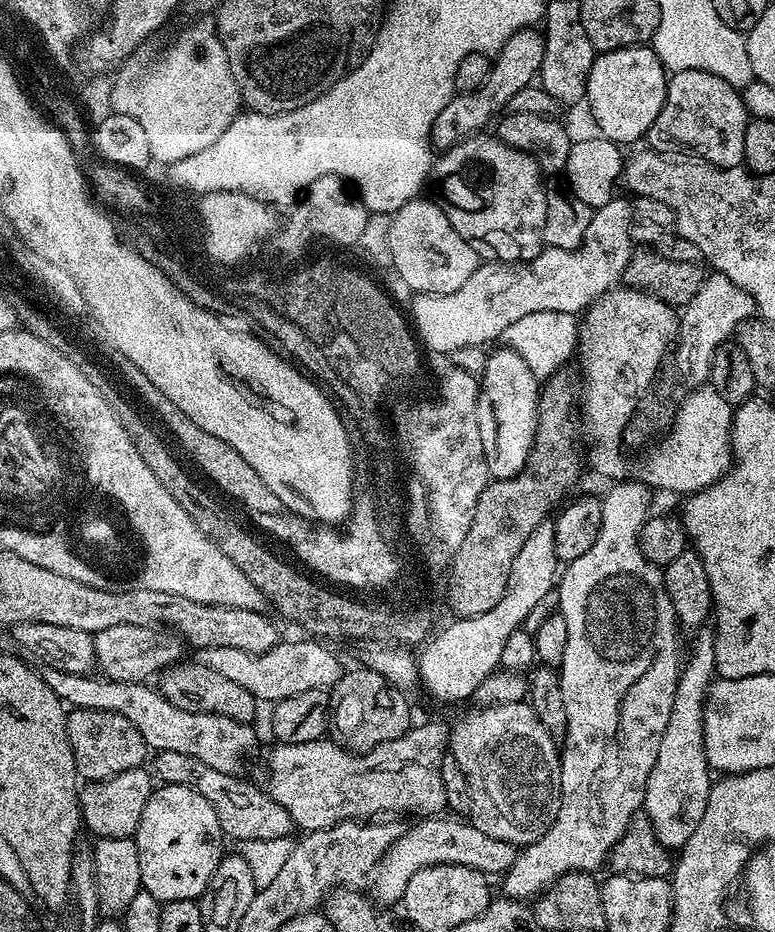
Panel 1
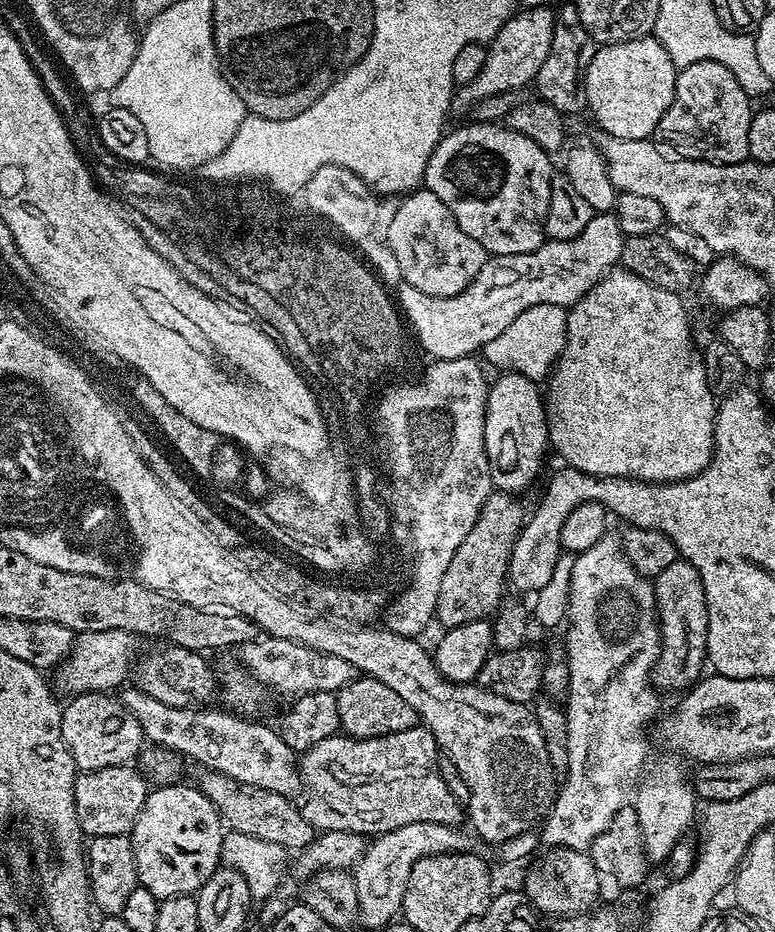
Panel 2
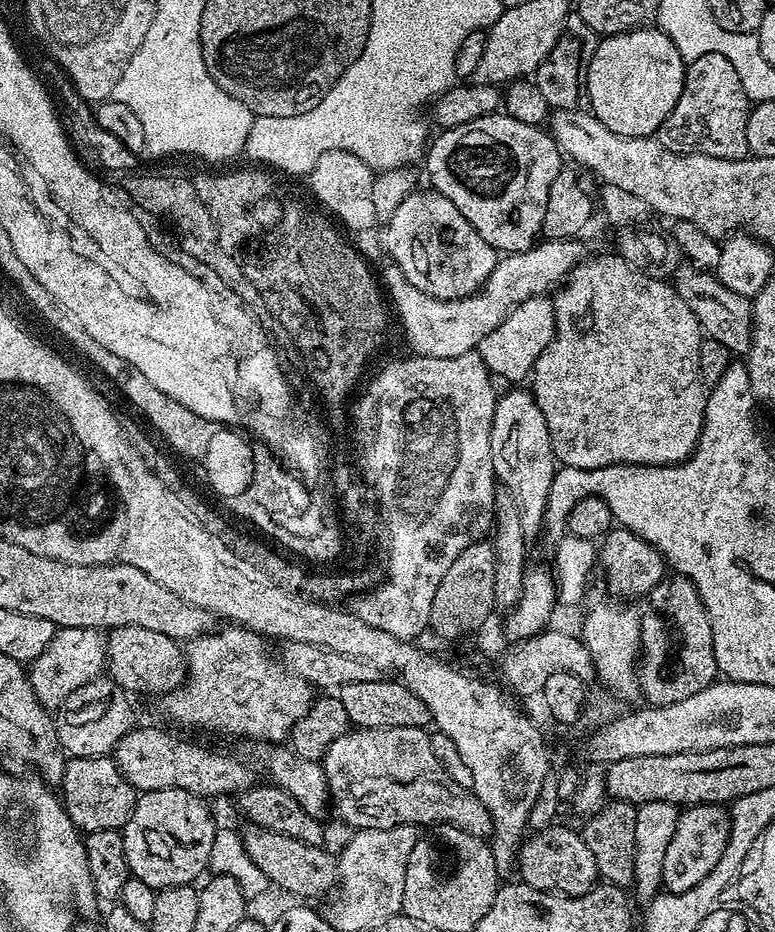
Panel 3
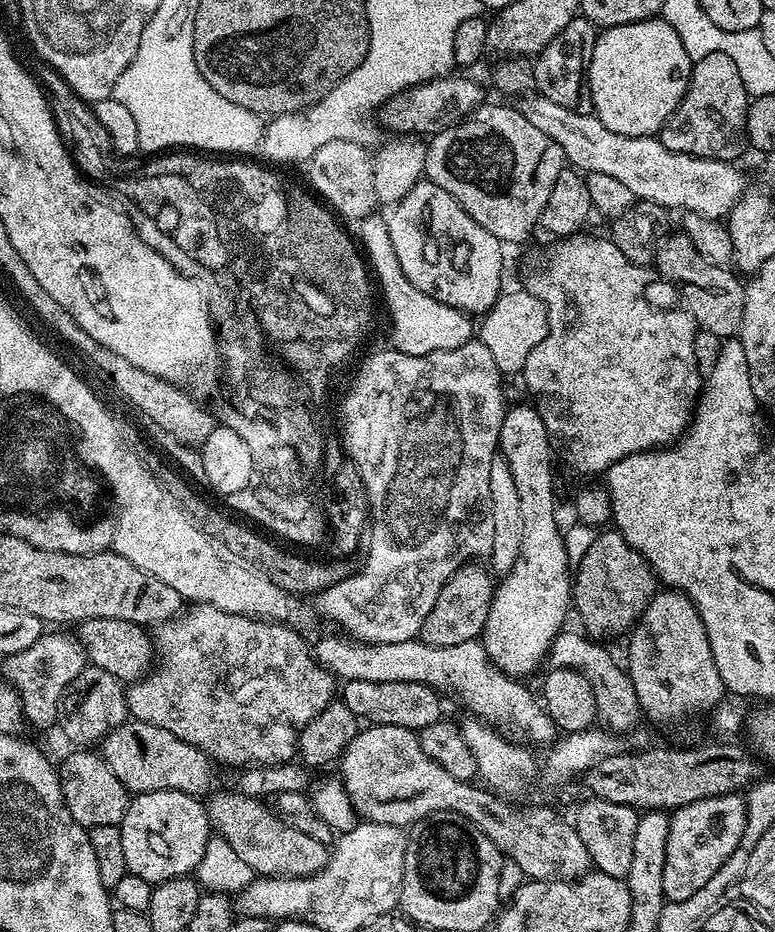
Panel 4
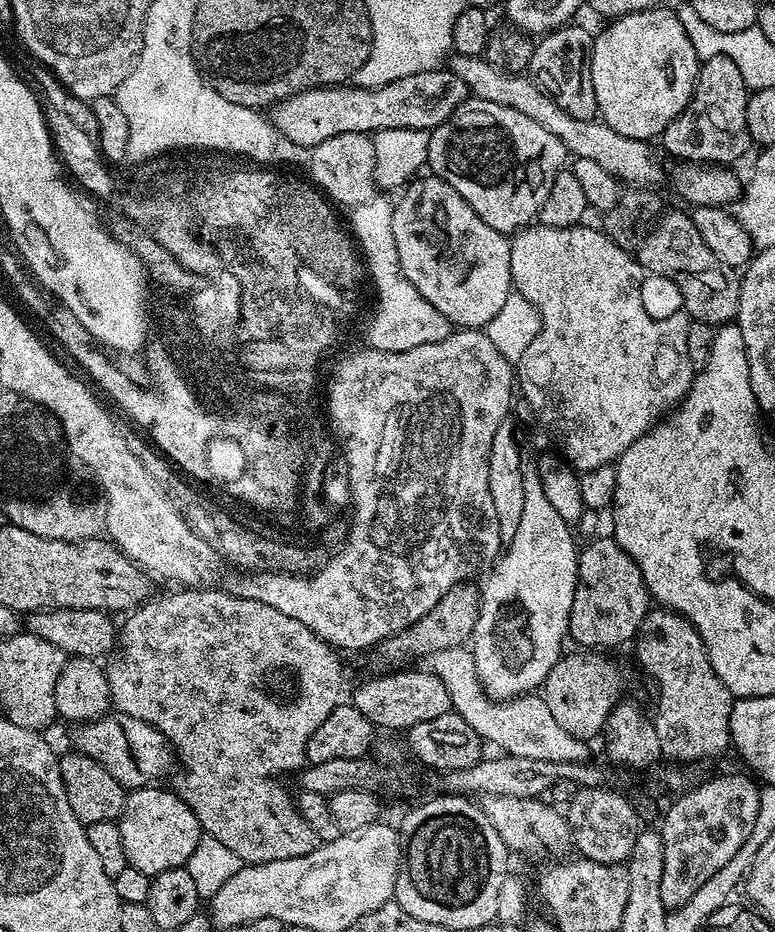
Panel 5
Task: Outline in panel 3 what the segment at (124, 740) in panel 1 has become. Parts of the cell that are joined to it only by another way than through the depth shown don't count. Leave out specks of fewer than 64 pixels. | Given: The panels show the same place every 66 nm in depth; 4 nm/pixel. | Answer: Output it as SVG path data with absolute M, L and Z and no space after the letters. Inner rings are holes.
M104 674L86 682L86 686L78 686L78 690L74 690L74 694L70 694L66 702L62 702L54 716L61 748L69 757L112 756L118 742L122 742L122 738L134 727L132 700L133 697L122 686L118 686Z

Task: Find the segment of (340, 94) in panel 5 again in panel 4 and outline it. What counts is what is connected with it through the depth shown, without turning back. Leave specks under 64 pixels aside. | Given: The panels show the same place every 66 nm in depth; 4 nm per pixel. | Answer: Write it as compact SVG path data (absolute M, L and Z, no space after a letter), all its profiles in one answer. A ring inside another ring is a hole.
M449 74L447 76L440 76L438 79L428 80L426 83L416 84L412 88L408 88L404 92L400 92L398 95L394 97L394 99L390 99L378 110L378 122L379 125L384 129L384 127L389 128L390 131L394 132L392 134L397 134L400 136L433 136L439 133L441 130L448 128L451 125L461 122L465 117L467 117L470 113L476 111L479 107L481 107L486 100L484 97L483 88L474 80L466 77L466 74L460 74L464 76L456 76L457 74Z

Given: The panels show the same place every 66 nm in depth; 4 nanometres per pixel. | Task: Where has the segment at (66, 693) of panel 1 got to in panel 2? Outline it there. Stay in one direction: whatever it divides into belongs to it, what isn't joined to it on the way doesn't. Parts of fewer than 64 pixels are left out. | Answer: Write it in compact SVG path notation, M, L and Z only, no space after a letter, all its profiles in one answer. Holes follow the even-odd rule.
M135 686L125 687L118 699L126 706L126 710L130 710L130 714L134 714L134 718L138 718L138 726L142 726L145 741L149 745L169 748L189 761L197 760L204 764L200 766L205 769L220 772L226 778L234 778L246 786L274 790L274 794L289 798L301 791L297 753L286 746L286 742L282 742L279 731L273 725L271 728L268 724L259 724L252 720L256 718L245 718L231 710L214 712L209 706L166 706L166 702L158 702L158 698L150 698L150 694L142 694L142 690Z

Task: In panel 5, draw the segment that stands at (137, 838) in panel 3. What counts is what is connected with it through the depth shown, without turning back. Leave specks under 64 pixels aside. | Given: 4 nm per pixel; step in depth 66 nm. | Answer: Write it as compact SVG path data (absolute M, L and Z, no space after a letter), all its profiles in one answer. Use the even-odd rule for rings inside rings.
M149 786L129 791L124 798L124 813L119 818L120 833L122 834L122 850L126 850L126 858L131 867L142 870L148 877L158 875L162 870L174 870L187 865L190 854L194 854L194 846L198 846L202 829L194 810L186 806L181 796L175 791L163 792L160 786Z

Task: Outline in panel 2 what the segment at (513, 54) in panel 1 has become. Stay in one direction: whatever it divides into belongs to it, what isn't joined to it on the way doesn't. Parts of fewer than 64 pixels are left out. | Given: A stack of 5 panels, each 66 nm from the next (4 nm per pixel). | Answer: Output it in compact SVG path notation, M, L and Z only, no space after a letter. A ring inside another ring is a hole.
M524 8L513 12L502 30L498 30L498 34L487 45L486 62L481 73L453 95L452 108L468 110L484 98L516 89L527 89L535 81L538 70L542 70L546 54L550 54L555 25L556 12L552 8Z

